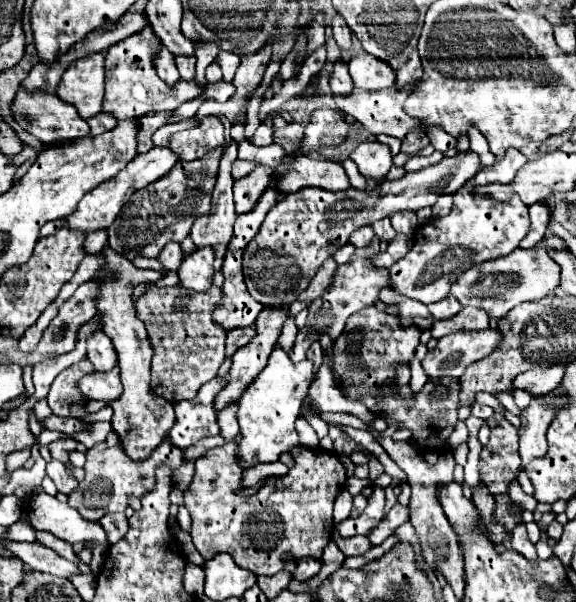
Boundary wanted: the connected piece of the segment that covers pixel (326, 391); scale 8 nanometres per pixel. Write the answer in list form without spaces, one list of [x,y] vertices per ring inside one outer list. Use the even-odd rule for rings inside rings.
[[[323,353],[323,365],[317,369],[317,377],[311,383],[309,395],[315,401],[315,405],[319,407],[319,411],[351,413],[351,415],[357,415],[359,419],[363,419],[365,423],[371,423],[375,419],[375,415],[361,401],[351,401],[339,391],[337,381],[335,381],[331,367],[329,367],[327,353]]]

